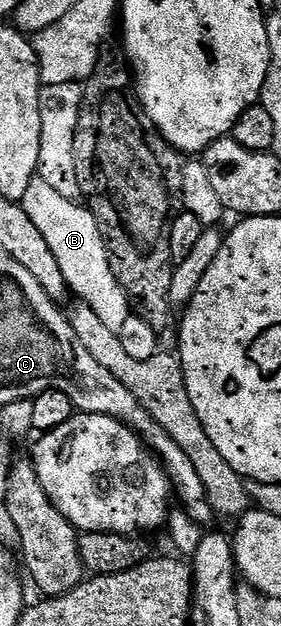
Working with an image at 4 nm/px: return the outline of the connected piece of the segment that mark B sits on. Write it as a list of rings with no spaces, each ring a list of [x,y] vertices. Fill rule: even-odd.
[[[40,175],[34,177],[31,187],[27,187],[23,204],[27,215],[31,215],[31,223],[39,227],[55,259],[59,259],[60,270],[70,290],[74,294],[77,292],[81,296],[78,298],[89,305],[91,311],[95,311],[95,315],[99,315],[99,319],[111,327],[111,331],[120,334],[129,321],[129,313],[131,317],[131,302],[111,271],[109,252],[97,217],[80,200],[73,200],[55,191],[55,187],[51,187]]]

